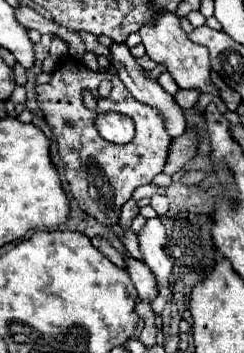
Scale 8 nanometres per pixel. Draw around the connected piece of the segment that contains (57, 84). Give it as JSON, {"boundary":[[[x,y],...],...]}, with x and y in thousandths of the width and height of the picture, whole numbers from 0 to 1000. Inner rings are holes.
{"boundary":[[[291,164],[250,170],[242,193],[209,210],[201,238],[152,244],[152,289],[242,402],[242,436],[266,459],[266,499],[324,589],[381,612],[414,640],[471,640],[488,629],[504,578],[545,555],[553,533],[611,521],[652,487],[668,487],[701,391],[676,374],[652,323],[627,306],[611,312],[602,295],[561,289],[480,215],[439,204],[373,204],[332,176]],[[414,227],[463,232],[447,278],[414,278],[398,266]],[[340,255],[365,255],[398,278],[389,312],[348,306]],[[406,317],[496,317],[545,334],[561,357],[545,402],[512,414],[430,402],[381,357],[381,340]]]}

